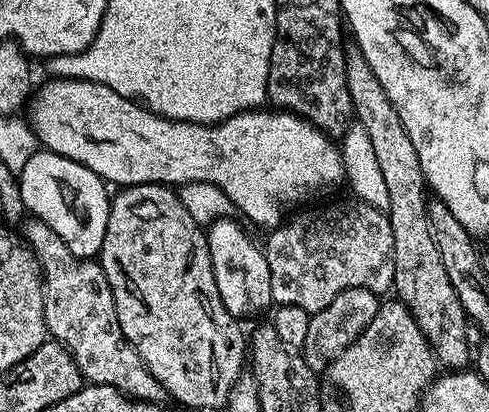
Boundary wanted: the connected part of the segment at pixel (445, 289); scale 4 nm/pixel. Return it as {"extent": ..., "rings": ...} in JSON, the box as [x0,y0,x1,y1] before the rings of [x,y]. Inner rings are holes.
{"extent":[344,46,472,370],"rings":[[[354,46],[347,47],[344,53],[352,116],[368,133],[368,142],[372,142],[380,174],[388,185],[388,206],[384,211],[390,218],[394,243],[393,291],[412,314],[416,326],[420,326],[437,363],[446,370],[465,369],[472,360],[472,344],[470,348],[466,341],[466,311],[464,306],[460,306],[460,298],[456,298],[456,290],[452,290],[452,282],[448,282],[444,262],[440,262],[440,250],[436,250],[436,242],[432,242],[430,223],[426,217],[428,185],[422,175],[420,158],[416,158],[416,146],[412,146],[412,138],[408,138],[404,122],[400,122],[396,108],[392,106],[388,94],[384,94],[380,78],[372,74],[372,66],[368,66],[364,54]]]}

